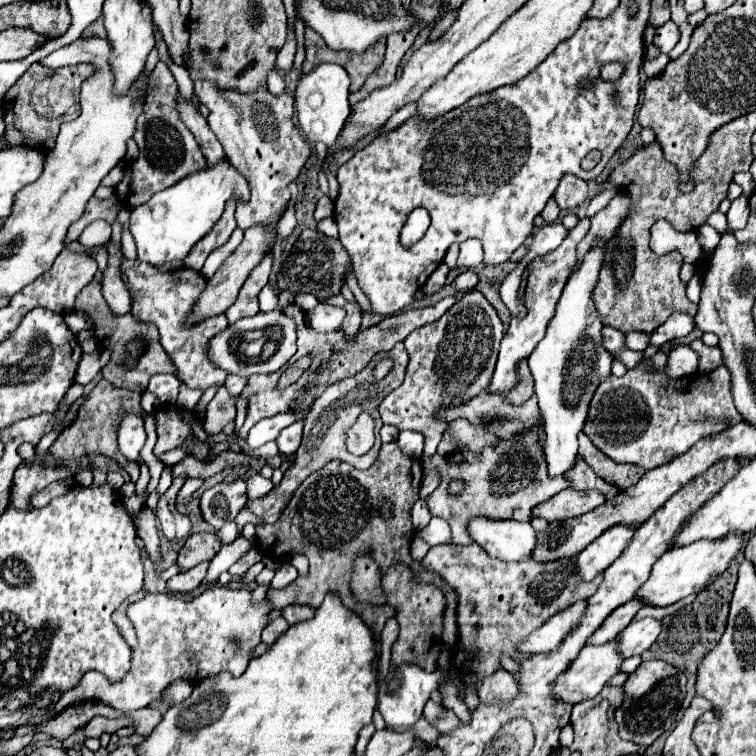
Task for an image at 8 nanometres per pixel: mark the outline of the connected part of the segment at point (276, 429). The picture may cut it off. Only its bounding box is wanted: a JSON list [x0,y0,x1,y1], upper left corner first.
[245,412,301,450]

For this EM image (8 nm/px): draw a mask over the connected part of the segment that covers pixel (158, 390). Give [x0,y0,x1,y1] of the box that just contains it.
[147,374,181,406]

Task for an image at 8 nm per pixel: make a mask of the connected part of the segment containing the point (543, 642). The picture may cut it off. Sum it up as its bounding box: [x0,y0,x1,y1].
[521,600,587,654]

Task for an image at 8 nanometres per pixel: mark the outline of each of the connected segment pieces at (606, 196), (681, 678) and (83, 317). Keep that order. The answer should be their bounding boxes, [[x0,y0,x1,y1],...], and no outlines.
[[587,190,617,216],[615,660,687,746],[65,312,93,334]]

